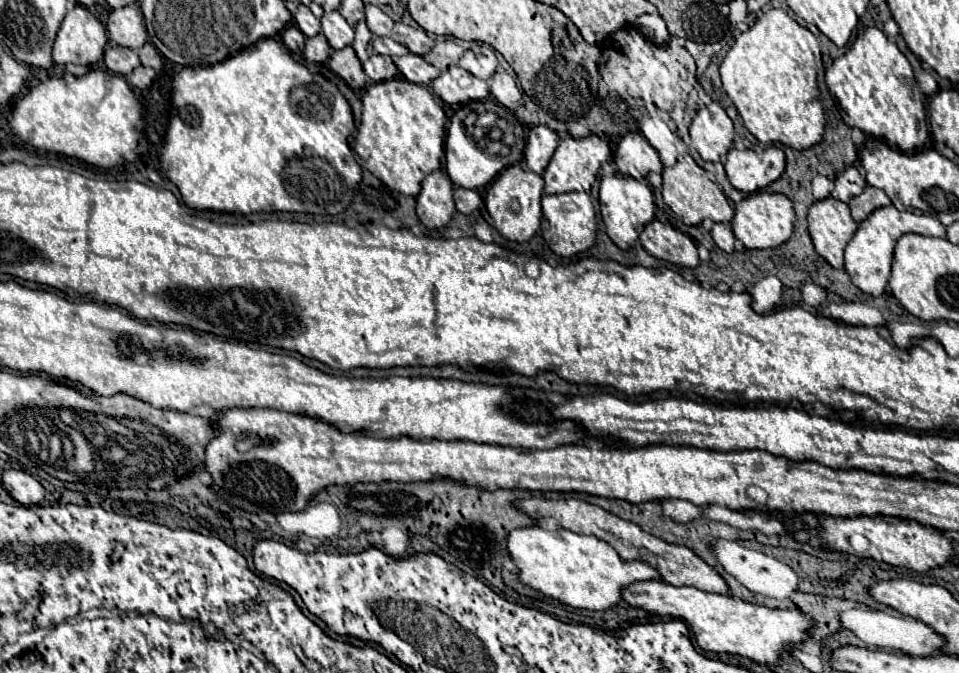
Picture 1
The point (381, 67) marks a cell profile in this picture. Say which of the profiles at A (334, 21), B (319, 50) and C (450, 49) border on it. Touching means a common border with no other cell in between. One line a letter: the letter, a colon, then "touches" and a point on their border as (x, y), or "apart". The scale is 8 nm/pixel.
A: apart
B: apart
C: apart

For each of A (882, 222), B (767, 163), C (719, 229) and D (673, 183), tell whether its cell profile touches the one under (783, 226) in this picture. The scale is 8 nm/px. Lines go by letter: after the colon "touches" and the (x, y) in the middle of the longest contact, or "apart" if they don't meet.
A: apart
B: touches (754, 192)
C: touches (732, 230)
D: touches (734, 213)

